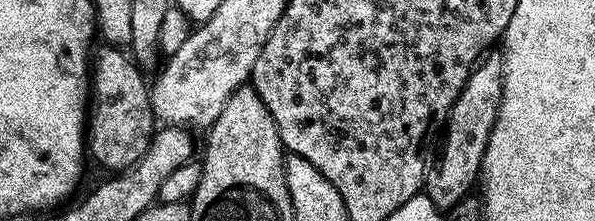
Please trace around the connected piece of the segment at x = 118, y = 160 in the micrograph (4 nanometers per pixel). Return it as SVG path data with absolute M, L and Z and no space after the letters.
M103 47L99 54L93 57L93 76L89 81L89 93L93 104L89 109L89 124L85 129L85 141L89 146L89 153L95 156L95 161L107 171L126 171L138 162L147 152L147 146L153 140L157 129L157 118L151 112L151 94L149 81L146 81L144 70L122 48Z

